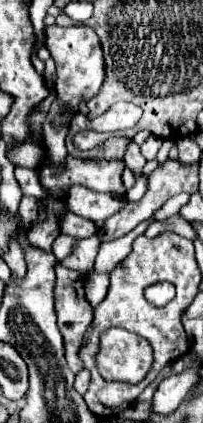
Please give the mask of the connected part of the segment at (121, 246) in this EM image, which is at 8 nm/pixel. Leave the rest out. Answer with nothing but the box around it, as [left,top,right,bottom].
[93,218,153,273]

